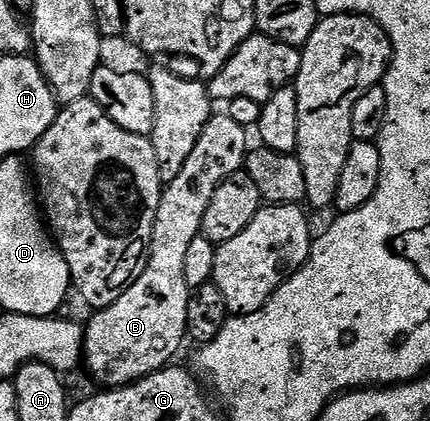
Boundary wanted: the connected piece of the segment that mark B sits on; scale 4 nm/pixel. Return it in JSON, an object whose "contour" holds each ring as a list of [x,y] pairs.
{"contour":[[[226,115],[211,116],[205,131],[201,131],[201,139],[197,139],[197,147],[193,147],[185,167],[181,167],[181,175],[177,175],[177,179],[166,182],[161,203],[157,207],[151,252],[141,279],[137,279],[137,283],[133,283],[133,287],[129,287],[125,295],[117,299],[117,303],[92,312],[91,322],[86,322],[85,325],[83,334],[85,369],[87,365],[88,371],[103,384],[100,386],[131,385],[142,377],[153,375],[158,369],[168,368],[174,362],[171,360],[187,337],[189,299],[193,292],[185,283],[185,254],[193,244],[193,239],[197,239],[202,234],[205,213],[209,211],[209,203],[212,202],[217,187],[221,187],[223,181],[235,176],[246,166],[249,152],[247,133],[248,130],[241,123],[233,123],[233,119],[229,119]]]}

